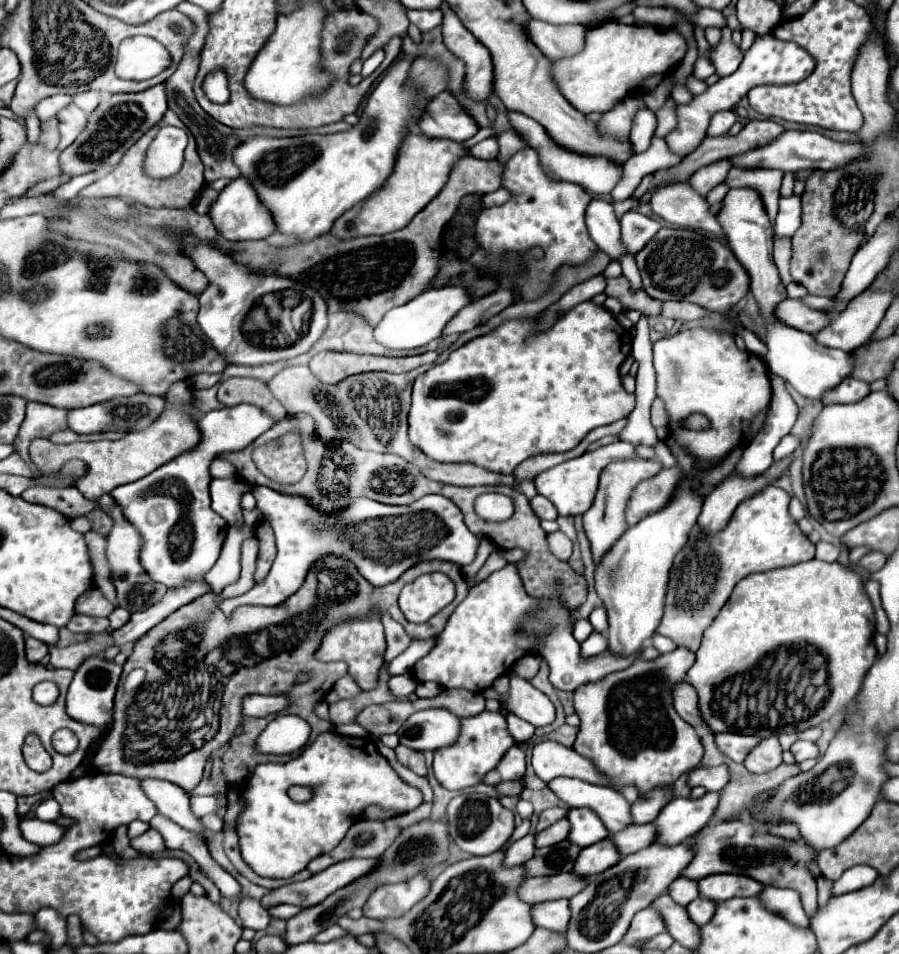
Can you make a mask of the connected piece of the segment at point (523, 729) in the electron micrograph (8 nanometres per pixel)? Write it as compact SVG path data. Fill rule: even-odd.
M510 713L506 715L506 719L508 719L508 729L510 729L512 737L514 737L518 743L526 743L528 739L534 737L534 733L536 733L536 727L534 727L534 725L530 725L530 723L526 723L526 721L510 715Z

